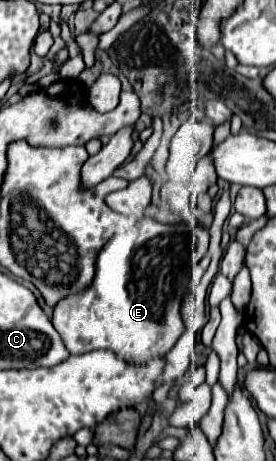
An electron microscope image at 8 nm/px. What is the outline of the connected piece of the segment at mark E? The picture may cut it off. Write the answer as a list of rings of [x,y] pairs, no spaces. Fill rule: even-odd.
[[[139,217],[131,225],[119,229],[99,251],[91,287],[79,295],[61,299],[61,303],[55,305],[51,323],[59,331],[69,353],[83,355],[89,351],[107,349],[119,355],[123,361],[137,365],[145,365],[155,357],[165,357],[185,331],[185,321],[181,315],[183,297],[191,281],[191,269],[203,259],[207,249],[209,229],[197,219],[169,225],[159,223],[151,217]]]

